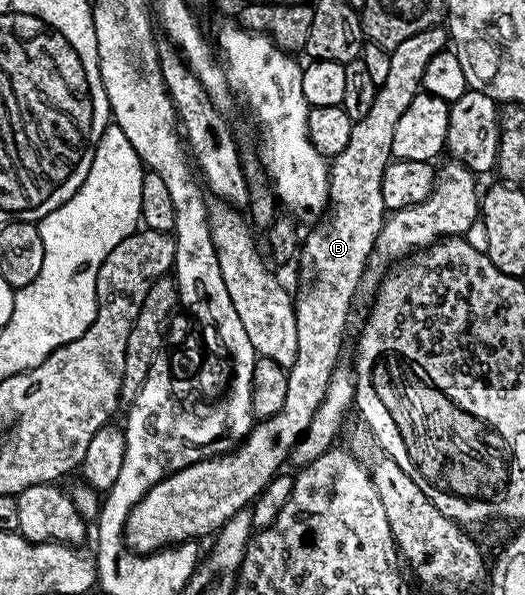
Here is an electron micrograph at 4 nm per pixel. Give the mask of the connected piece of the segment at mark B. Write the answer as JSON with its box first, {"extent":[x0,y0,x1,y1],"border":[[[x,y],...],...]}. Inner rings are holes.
{"extent":[124,24,448,554],"border":[[[439,24],[432,28],[424,28],[424,32],[416,32],[390,53],[389,73],[384,84],[378,86],[376,100],[372,100],[372,108],[368,113],[355,122],[352,136],[340,152],[330,162],[330,201],[324,217],[310,235],[303,237],[300,242],[300,263],[306,269],[306,283],[298,290],[298,295],[292,298],[296,312],[296,360],[287,369],[288,392],[284,395],[284,404],[276,416],[255,421],[250,427],[250,433],[234,447],[233,450],[212,458],[205,458],[183,470],[169,474],[160,484],[156,484],[132,508],[128,514],[124,536],[126,546],[135,554],[155,554],[166,546],[176,546],[179,542],[202,540],[202,537],[213,535],[236,512],[247,509],[257,498],[260,491],[274,479],[274,475],[283,469],[282,464],[291,455],[299,439],[305,434],[308,424],[316,408],[324,398],[324,392],[330,383],[330,376],[339,365],[338,356],[342,352],[342,333],[346,330],[346,321],[350,318],[350,301],[354,293],[359,293],[362,285],[362,273],[370,259],[372,248],[376,244],[376,236],[380,236],[382,223],[388,217],[384,204],[384,196],[380,193],[380,180],[384,176],[384,168],[392,161],[392,136],[396,133],[396,124],[400,116],[408,112],[408,104],[422,90],[424,68],[432,56],[447,49],[448,31],[445,25]]]}

